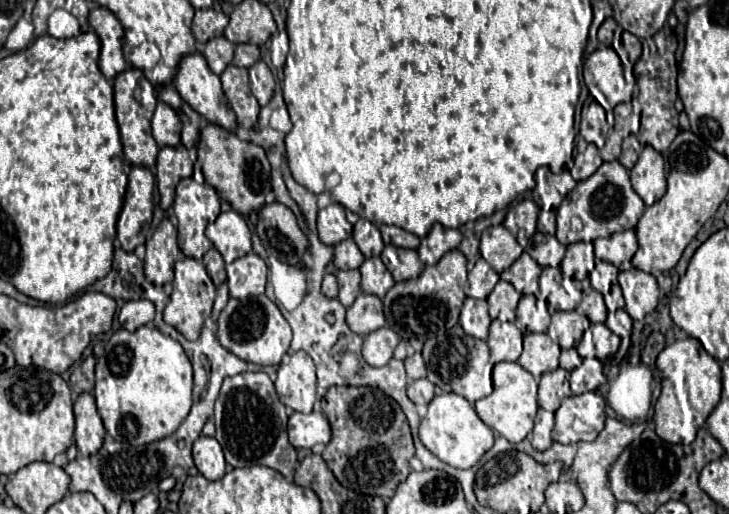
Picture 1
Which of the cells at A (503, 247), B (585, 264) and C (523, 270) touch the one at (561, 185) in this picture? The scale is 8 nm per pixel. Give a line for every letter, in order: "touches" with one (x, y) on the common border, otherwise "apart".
A: apart
B: apart
C: apart

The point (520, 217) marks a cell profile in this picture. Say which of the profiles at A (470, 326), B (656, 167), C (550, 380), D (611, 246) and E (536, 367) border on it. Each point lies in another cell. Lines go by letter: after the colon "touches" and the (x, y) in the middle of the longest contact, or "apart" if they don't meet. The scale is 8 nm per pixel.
A: apart
B: apart
C: apart
D: apart
E: apart

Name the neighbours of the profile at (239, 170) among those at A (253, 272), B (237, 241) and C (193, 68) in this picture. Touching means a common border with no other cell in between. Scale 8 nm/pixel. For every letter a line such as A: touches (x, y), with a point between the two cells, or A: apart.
A: apart
B: touches (236, 211)
C: touches (220, 126)

